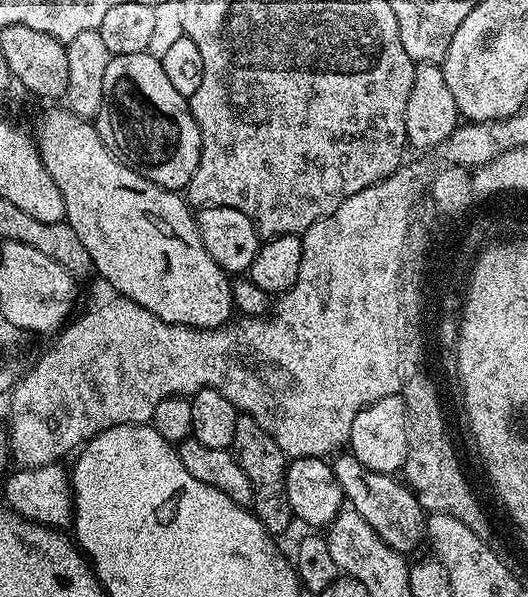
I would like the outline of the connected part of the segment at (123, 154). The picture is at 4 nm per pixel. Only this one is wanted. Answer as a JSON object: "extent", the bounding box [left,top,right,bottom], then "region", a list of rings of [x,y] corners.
{"extent":[95,54,201,192],"region":[[[114,54],[110,57],[107,73],[103,76],[103,100],[99,100],[95,125],[103,144],[132,170],[168,190],[181,192],[188,187],[199,164],[201,133],[189,111],[188,101],[175,92],[171,80],[163,73],[161,59],[154,54]]]}

